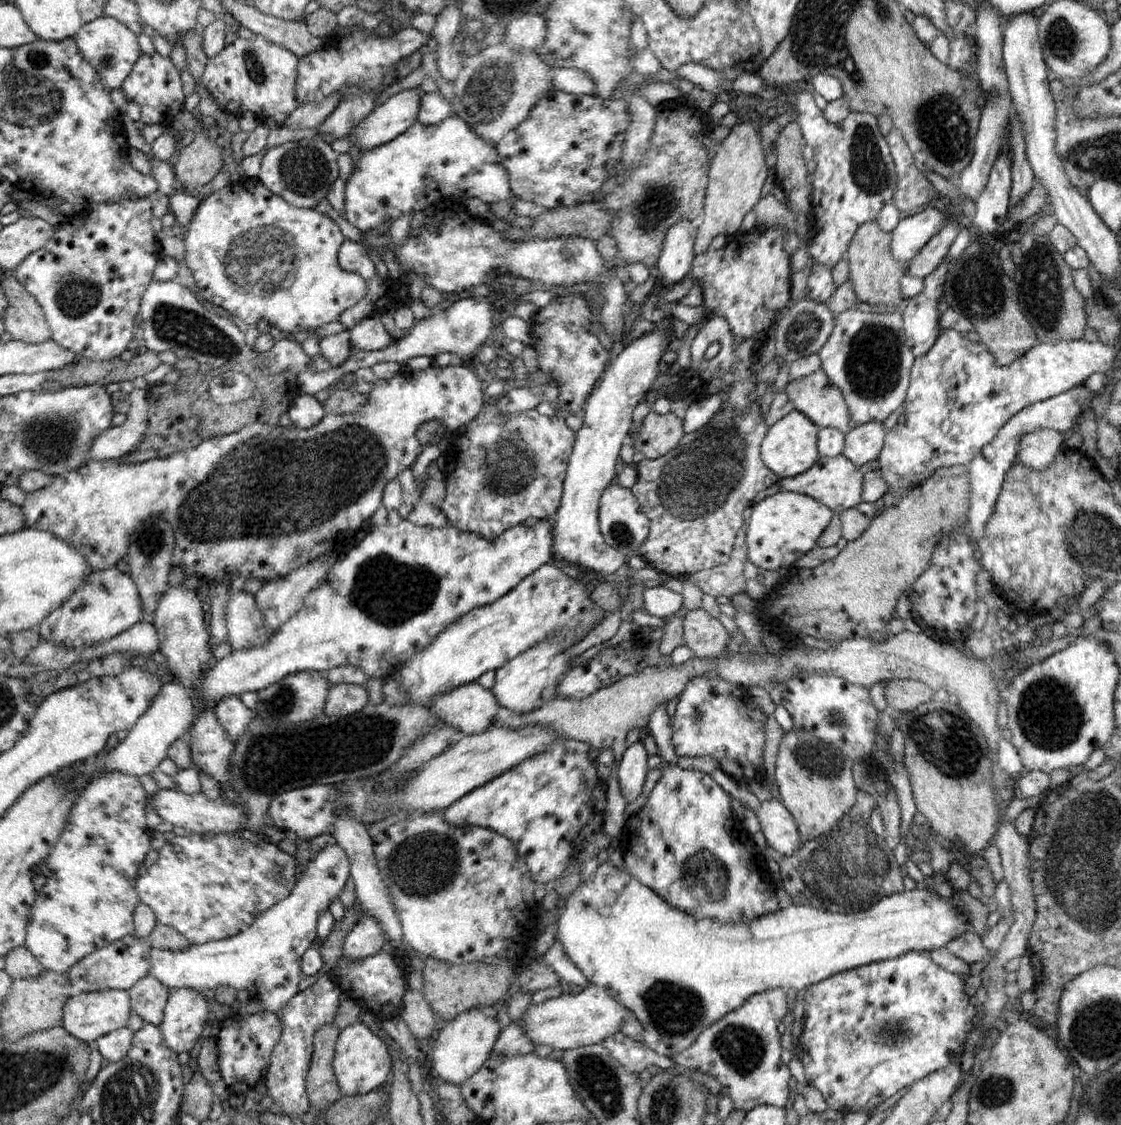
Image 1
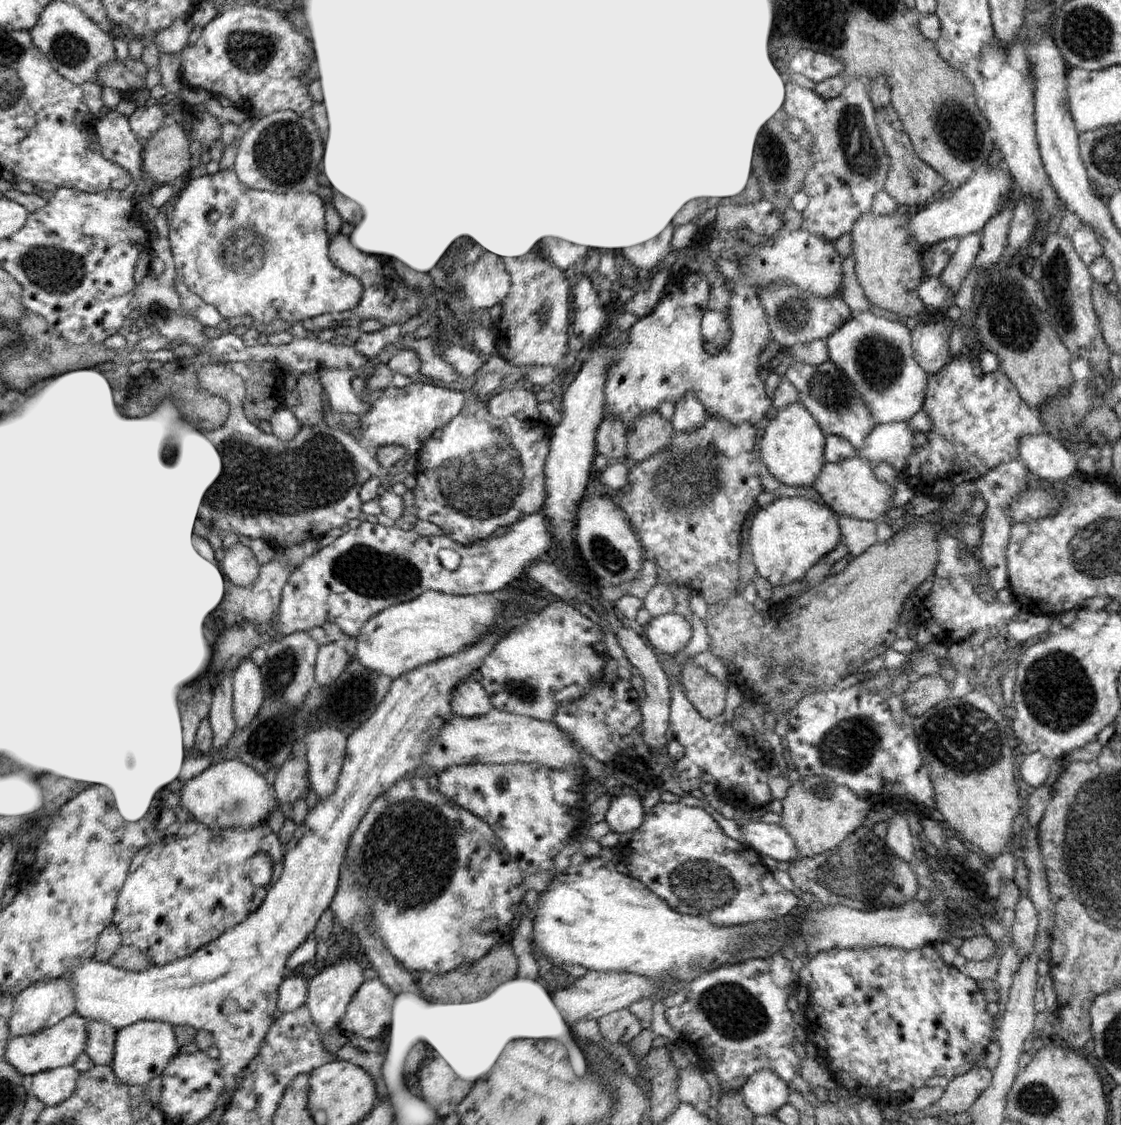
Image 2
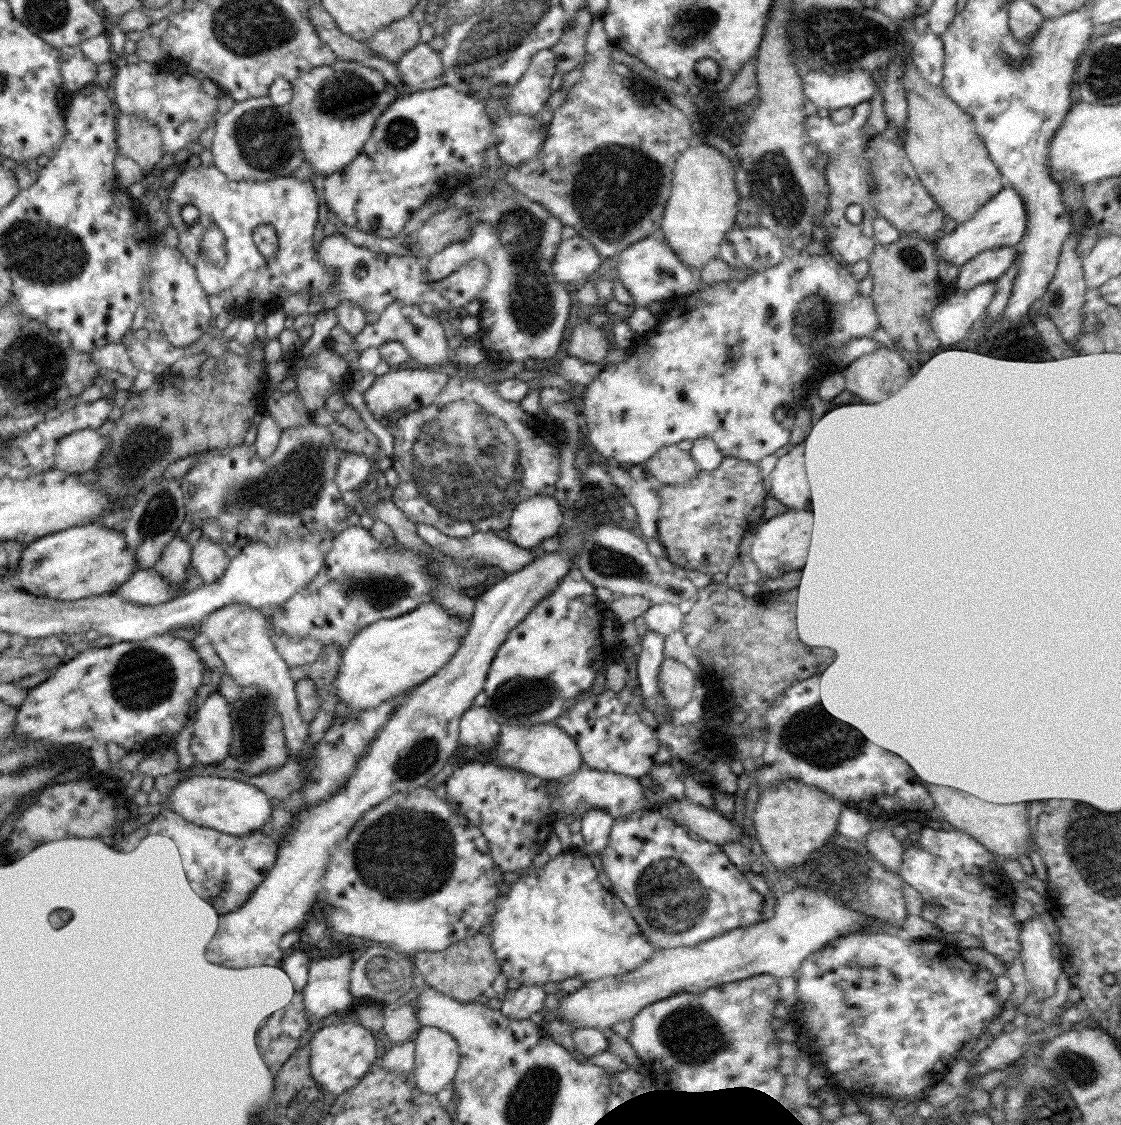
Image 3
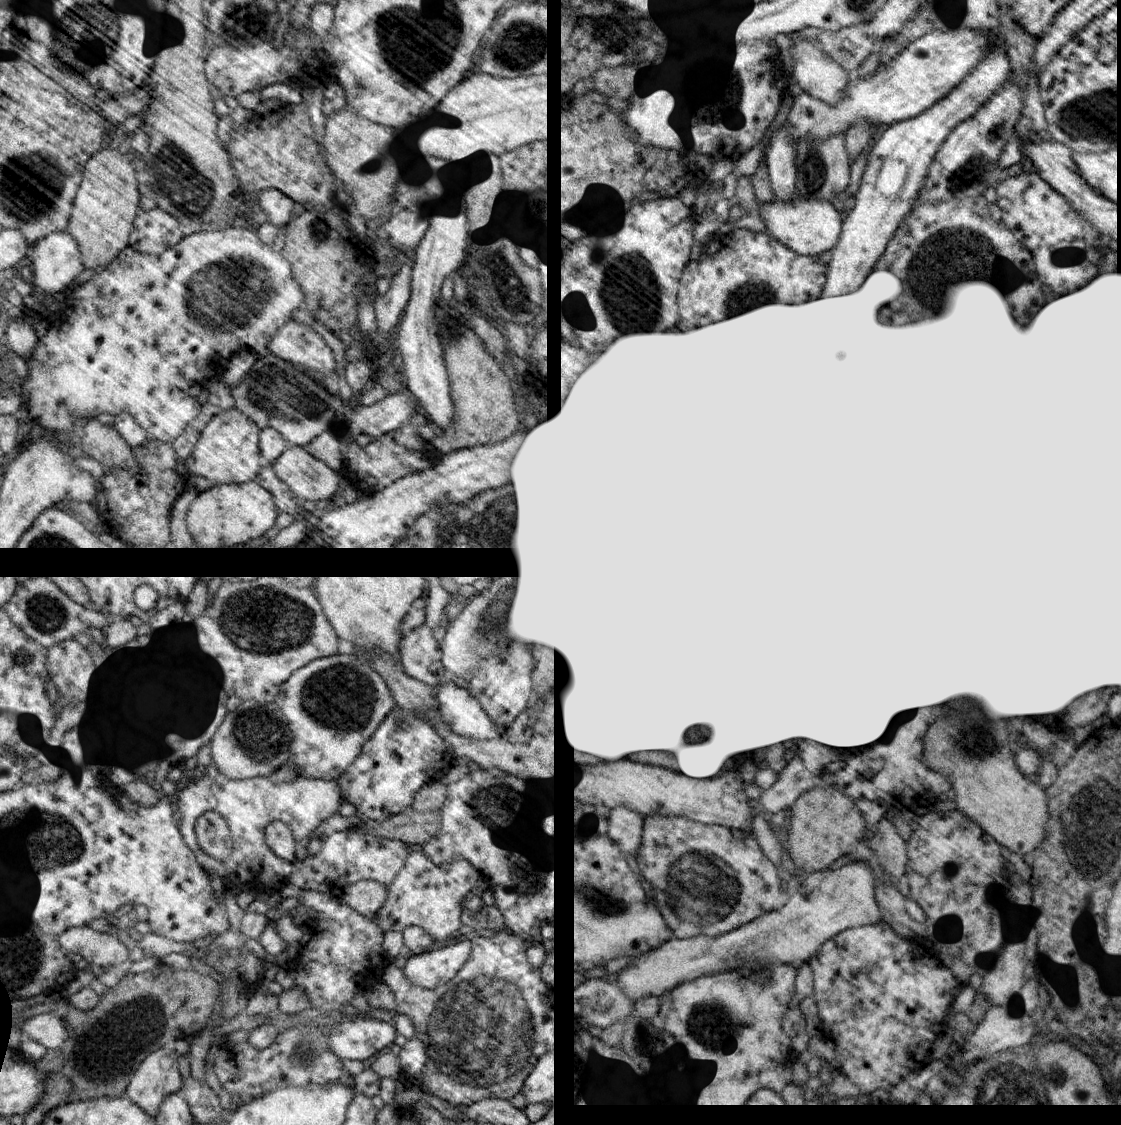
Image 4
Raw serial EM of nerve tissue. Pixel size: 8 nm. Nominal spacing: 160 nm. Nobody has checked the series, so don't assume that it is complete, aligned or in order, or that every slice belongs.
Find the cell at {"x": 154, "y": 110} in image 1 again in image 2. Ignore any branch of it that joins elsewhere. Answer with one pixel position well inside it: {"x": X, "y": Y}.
{"x": 124, "y": 76}

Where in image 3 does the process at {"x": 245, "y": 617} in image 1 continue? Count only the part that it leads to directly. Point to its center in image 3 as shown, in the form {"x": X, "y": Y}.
{"x": 210, "y": 562}

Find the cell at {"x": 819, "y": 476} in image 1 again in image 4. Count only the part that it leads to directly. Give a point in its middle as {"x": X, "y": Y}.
{"x": 311, "y": 480}

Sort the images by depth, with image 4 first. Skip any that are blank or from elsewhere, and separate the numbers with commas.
4, 3, 2, 1

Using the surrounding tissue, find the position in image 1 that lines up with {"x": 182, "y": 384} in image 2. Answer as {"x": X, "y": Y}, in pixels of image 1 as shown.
{"x": 190, "y": 396}

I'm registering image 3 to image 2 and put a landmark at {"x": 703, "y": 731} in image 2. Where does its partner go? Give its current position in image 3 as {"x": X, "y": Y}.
{"x": 674, "y": 710}

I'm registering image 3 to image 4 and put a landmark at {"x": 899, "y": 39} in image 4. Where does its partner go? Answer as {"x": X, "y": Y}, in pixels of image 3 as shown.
{"x": 332, "y": 629}

